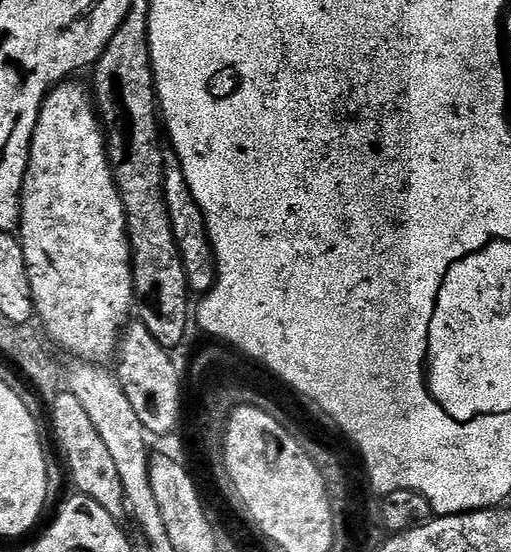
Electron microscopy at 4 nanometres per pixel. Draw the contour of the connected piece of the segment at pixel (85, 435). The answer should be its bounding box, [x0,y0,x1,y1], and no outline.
[51,390,127,519]

